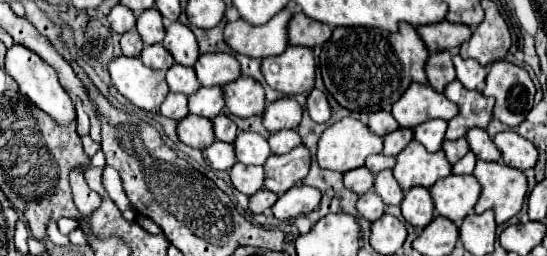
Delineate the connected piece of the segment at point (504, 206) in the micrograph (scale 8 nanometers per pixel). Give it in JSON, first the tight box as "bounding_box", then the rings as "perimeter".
{"bounding_box":[474,160,528,224],"perimeter":[[[478,160],[474,176],[482,186],[480,200],[474,208],[478,214],[494,210],[496,222],[502,224],[520,212],[528,192],[526,176],[522,170],[504,166],[502,162]]]}

